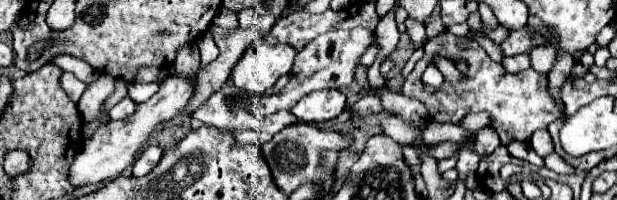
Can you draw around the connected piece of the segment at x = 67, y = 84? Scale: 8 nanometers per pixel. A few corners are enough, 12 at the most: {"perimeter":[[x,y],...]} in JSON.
{"perimeter":[[63,72],[61,86],[73,102],[79,102],[85,84],[71,72]]}

